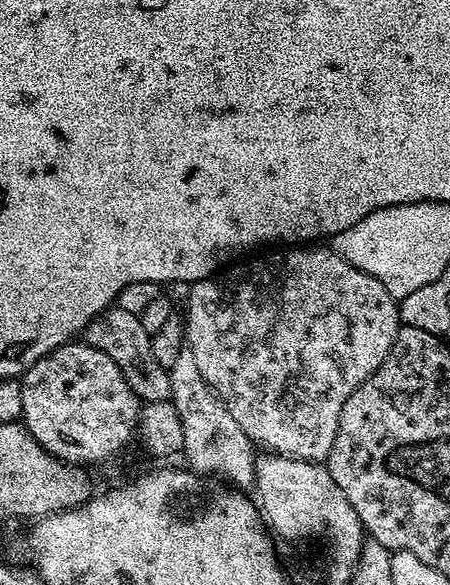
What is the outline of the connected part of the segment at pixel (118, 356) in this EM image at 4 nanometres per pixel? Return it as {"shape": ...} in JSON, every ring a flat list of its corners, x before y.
{"shape":[[111,306,86,327,84,340,96,350,108,354,108,358,112,358,116,366,120,366,124,374,124,382,128,382,128,386,138,395,139,401,147,404,169,401,170,373,158,365,156,358,152,358,151,333,148,328,146,332,142,319,143,317,137,312]]}

